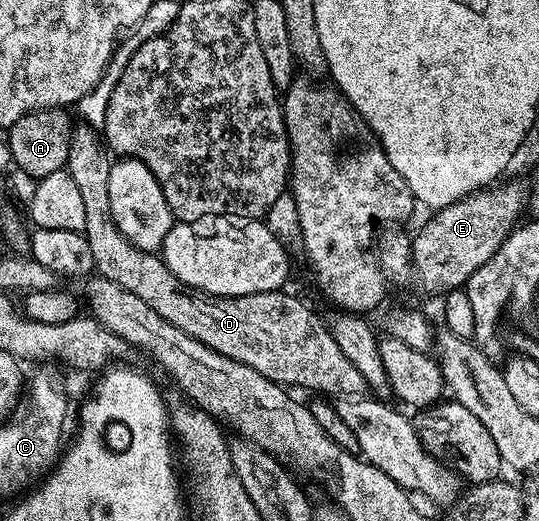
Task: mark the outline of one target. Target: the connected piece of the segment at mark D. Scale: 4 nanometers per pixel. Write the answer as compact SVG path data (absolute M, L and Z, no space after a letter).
M84 122L78 123L71 134L71 150L69 151L69 163L67 171L71 174L71 178L75 178L75 186L79 186L79 195L83 198L83 222L85 223L85 237L87 238L87 246L91 246L91 258L96 275L107 278L111 282L119 282L119 286L123 286L123 290L131 290L131 294L143 298L143 302L147 302L147 306L151 306L151 310L155 310L155 314L159 314L159 318L167 318L167 322L171 322L171 326L179 326L179 330L183 330L183 334L191 334L191 338L195 338L199 342L203 342L207 346L211 346L211 350L215 350L219 354L223 354L232 360L243 362L247 366L251 366L255 370L259 370L259 374L263 374L263 378L273 380L276 384L282 386L290 386L289 384L298 384L301 388L314 388L314 393L324 394L329 398L340 398L343 396L359 396L366 391L365 379L363 374L359 374L359 370L355 370L355 366L351 362L351 358L347 358L347 354L343 354L343 350L339 350L339 342L335 342L335 338L329 332L329 324L321 321L303 301L297 296L288 296L285 290L269 293L247 294L243 297L219 297L210 296L199 289L192 288L191 285L184 284L179 278L171 272L165 265L160 255L152 252L144 252L139 250L133 243L128 240L119 230L119 226L115 226L115 218L111 214L111 198L107 195L107 178L111 178L111 156L107 151L107 145L103 139L102 133L98 129Z

